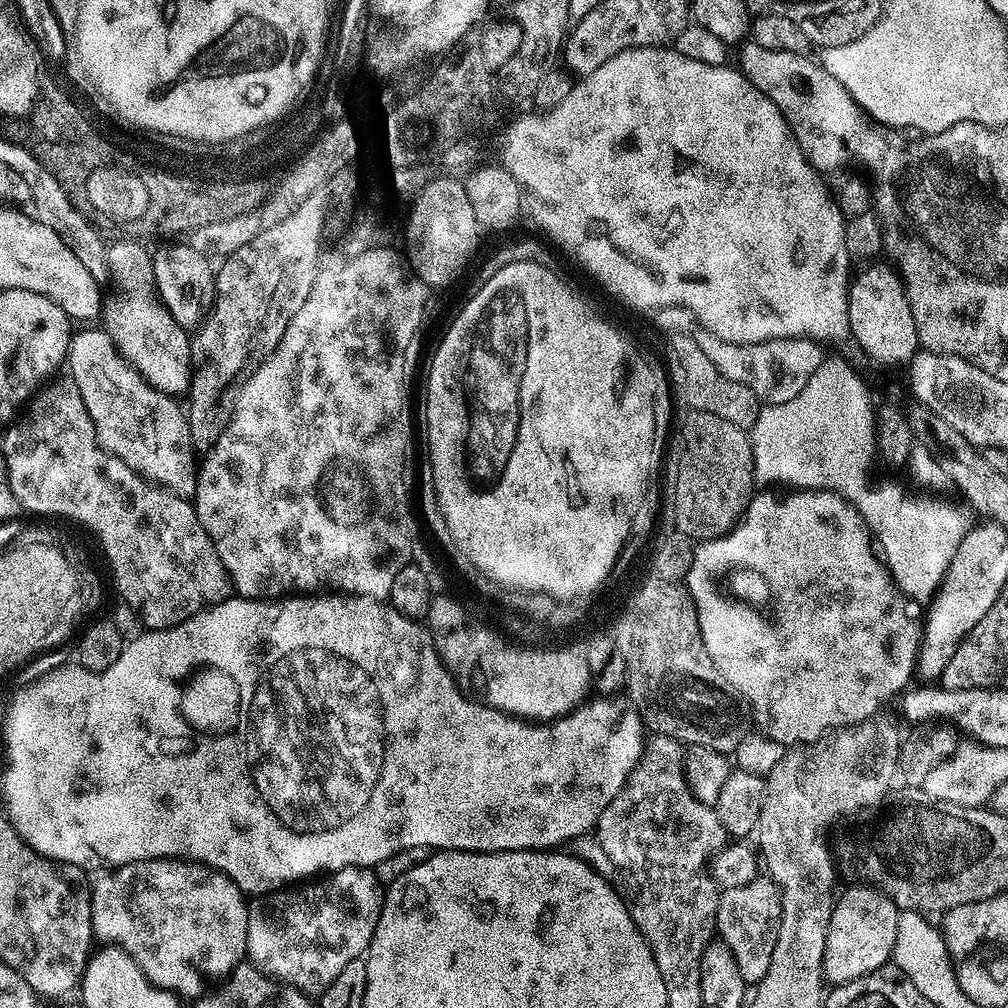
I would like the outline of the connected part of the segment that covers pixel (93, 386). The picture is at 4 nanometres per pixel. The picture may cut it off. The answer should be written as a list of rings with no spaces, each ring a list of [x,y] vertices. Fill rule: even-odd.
[[[96,326],[73,331],[68,342],[66,369],[74,386],[78,386],[86,414],[90,414],[96,441],[145,480],[168,489],[175,496],[195,497],[196,472],[186,445],[188,420],[185,409],[181,405],[179,408],[169,393],[147,384],[140,371],[121,356],[103,327],[92,327]]]

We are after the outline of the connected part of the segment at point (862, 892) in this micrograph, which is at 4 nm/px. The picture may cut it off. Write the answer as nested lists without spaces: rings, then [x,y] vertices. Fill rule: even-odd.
[[[871,886],[856,887],[860,888],[848,888],[841,896],[839,893],[835,897],[826,930],[824,978],[833,985],[862,978],[889,963],[894,950],[894,938],[898,934],[901,911],[895,902]]]

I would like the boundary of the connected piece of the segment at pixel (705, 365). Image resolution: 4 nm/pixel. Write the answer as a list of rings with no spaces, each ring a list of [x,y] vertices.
[[[673,332],[667,337],[668,340],[668,370],[666,376],[676,387],[676,392],[685,400],[687,407],[705,408],[709,412],[716,412],[716,415],[724,416],[733,426],[745,430],[751,430],[754,422],[758,422],[758,414],[762,407],[762,401],[756,397],[754,390],[750,386],[742,386],[742,382],[734,382],[731,378],[726,378],[710,358],[706,358],[706,353],[702,351],[702,346],[694,342],[681,332]]]

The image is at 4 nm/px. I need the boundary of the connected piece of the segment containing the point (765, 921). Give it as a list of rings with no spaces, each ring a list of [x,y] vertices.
[[[758,878],[750,886],[734,886],[721,891],[716,911],[716,932],[730,950],[730,954],[734,956],[734,962],[738,964],[738,974],[742,974],[745,985],[755,986],[762,978],[766,978],[766,970],[770,970],[770,954],[774,954],[774,942],[778,942],[781,914],[780,890],[770,879]]]

